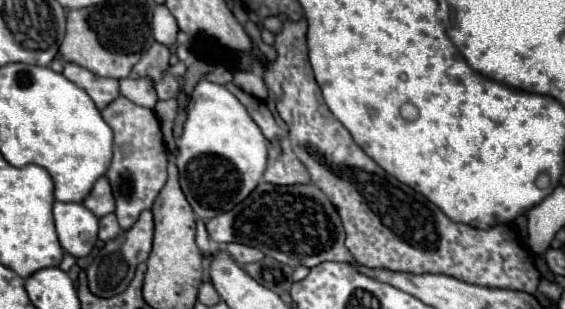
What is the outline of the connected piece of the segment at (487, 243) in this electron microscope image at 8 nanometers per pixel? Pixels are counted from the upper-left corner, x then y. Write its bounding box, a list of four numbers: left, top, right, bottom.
[255,19,541,293]

